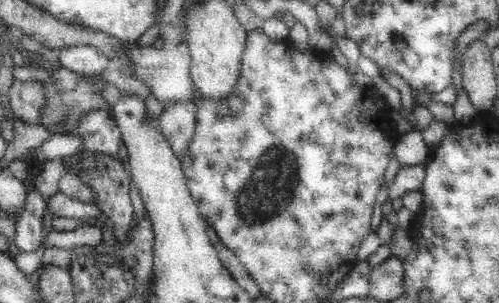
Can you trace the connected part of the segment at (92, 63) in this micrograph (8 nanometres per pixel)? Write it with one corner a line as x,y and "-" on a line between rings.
81,46
68,47
60,51
60,64
62,67
76,73
99,73
103,67
109,65
105,56
99,54
95,47

